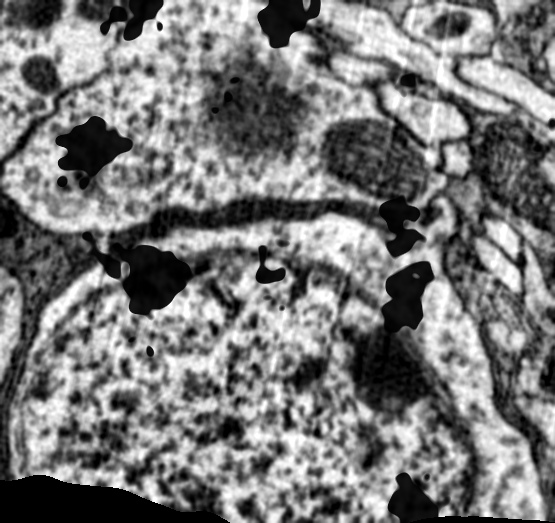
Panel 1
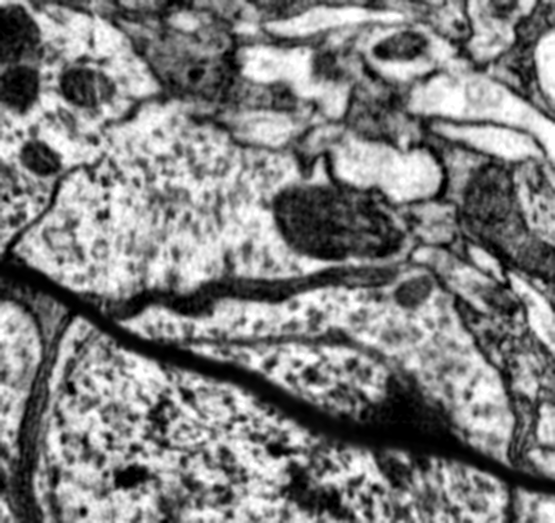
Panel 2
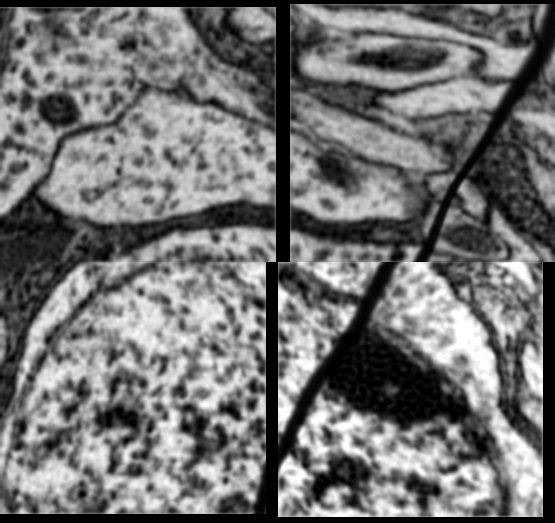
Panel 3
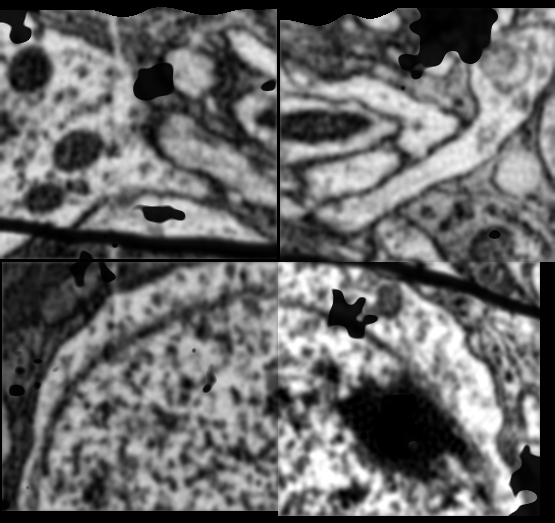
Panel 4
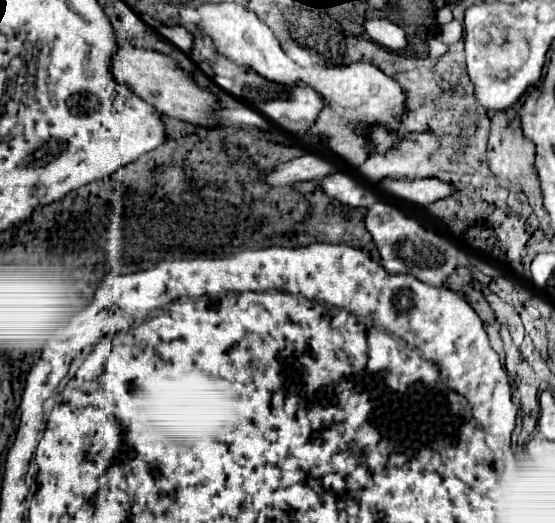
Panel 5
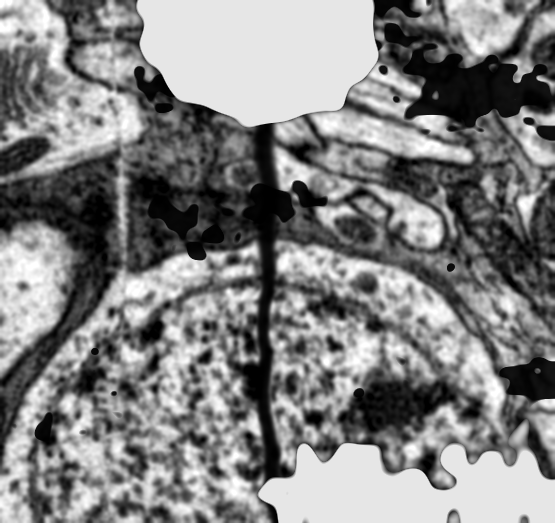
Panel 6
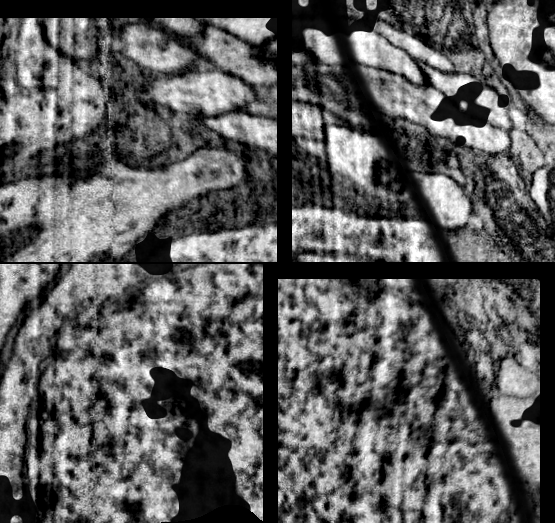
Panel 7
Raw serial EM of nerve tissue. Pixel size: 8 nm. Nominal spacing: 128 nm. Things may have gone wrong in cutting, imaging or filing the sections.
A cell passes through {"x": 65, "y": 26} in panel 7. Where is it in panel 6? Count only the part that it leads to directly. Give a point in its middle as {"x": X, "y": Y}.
{"x": 122, "y": 64}

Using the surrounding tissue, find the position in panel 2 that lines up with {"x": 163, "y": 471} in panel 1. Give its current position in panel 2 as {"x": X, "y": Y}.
{"x": 206, "y": 495}

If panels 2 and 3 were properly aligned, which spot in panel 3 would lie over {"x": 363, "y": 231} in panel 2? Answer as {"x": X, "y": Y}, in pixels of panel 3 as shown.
{"x": 409, "y": 193}

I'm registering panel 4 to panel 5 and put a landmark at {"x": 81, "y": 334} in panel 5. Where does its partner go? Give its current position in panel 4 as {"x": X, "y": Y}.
{"x": 83, "y": 347}

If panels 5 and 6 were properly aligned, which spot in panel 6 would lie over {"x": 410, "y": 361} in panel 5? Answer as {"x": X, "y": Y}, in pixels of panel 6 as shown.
{"x": 384, "y": 343}

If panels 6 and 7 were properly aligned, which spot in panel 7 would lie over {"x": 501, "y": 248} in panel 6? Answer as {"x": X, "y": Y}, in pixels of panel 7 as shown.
{"x": 520, "y": 222}

